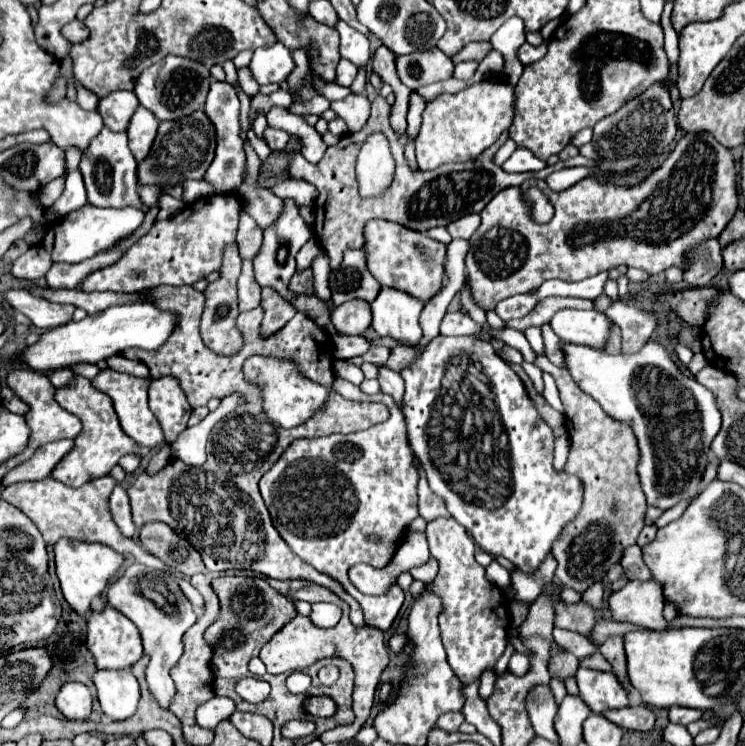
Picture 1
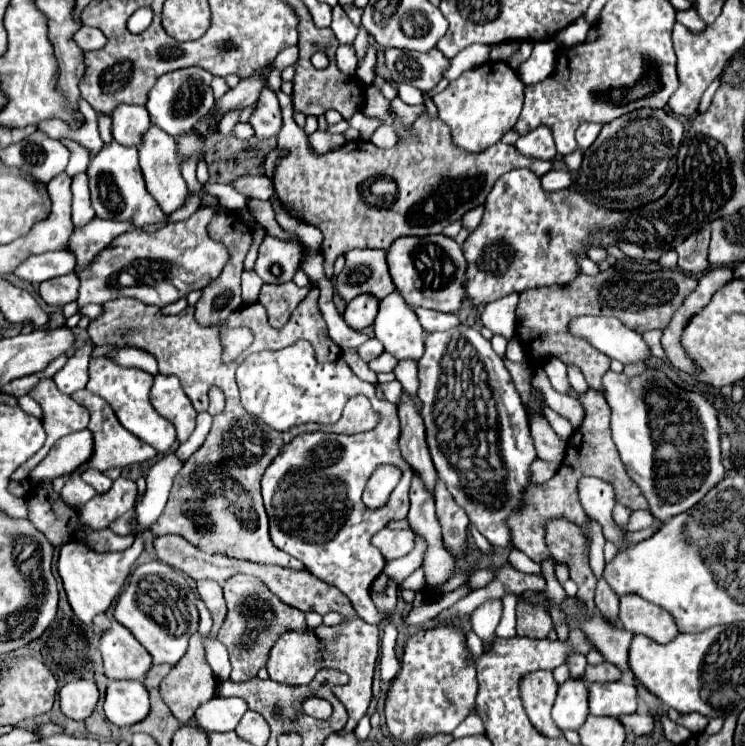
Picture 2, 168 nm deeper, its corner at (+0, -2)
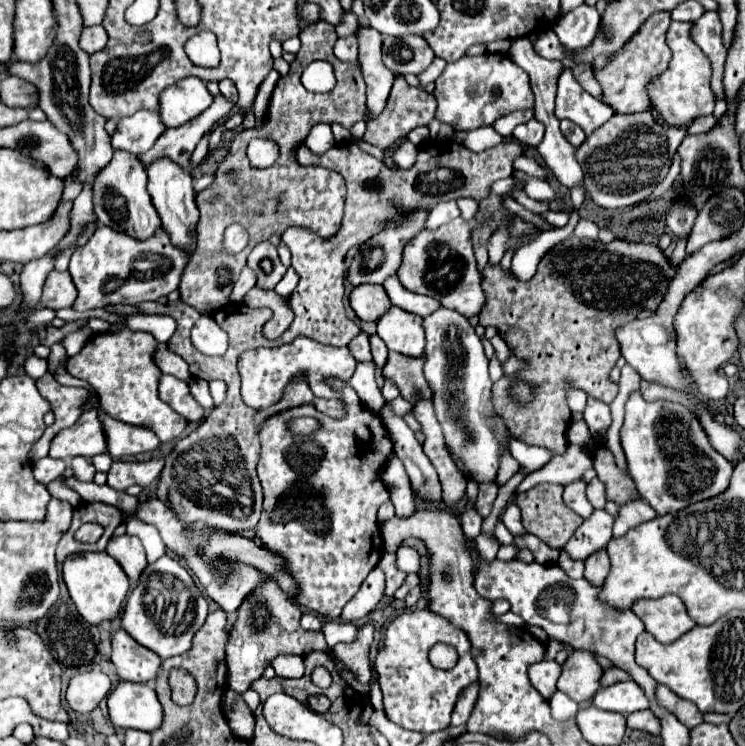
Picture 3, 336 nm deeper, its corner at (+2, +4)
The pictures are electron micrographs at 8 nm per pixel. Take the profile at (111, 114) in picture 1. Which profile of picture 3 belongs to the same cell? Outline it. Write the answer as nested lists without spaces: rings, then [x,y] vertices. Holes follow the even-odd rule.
[[[138,110],[134,116],[126,116],[118,122],[116,132],[112,134],[112,148],[142,154],[152,148],[164,130],[166,126],[162,124],[158,112]]]

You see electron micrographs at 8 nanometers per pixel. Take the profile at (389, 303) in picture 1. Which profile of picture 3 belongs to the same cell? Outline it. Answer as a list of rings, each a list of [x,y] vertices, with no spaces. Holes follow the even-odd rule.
[[[392,306],[378,320],[378,336],[384,340],[388,350],[404,356],[424,356],[422,318],[398,306]]]

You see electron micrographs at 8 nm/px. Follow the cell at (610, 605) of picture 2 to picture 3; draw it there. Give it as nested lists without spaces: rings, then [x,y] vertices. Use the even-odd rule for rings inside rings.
[[[606,548],[594,552],[592,556],[586,558],[586,572],[584,572],[584,576],[586,576],[592,584],[602,586],[602,580],[608,576],[608,572],[610,572],[610,562],[608,562]]]

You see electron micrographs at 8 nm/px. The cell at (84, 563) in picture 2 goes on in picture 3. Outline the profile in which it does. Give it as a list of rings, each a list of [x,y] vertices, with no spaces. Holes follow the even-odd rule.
[[[82,552],[68,556],[64,562],[64,582],[80,616],[90,624],[114,620],[120,616],[128,594],[128,576],[122,566],[106,552]]]

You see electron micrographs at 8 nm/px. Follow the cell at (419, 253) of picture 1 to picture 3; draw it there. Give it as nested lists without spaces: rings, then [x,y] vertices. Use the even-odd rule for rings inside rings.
[[[456,218],[438,230],[422,230],[404,248],[402,266],[398,270],[398,278],[408,290],[436,298],[442,306],[452,308],[466,318],[478,316],[486,304],[486,292],[482,292],[482,274],[474,258],[470,230],[472,228],[464,218]]]

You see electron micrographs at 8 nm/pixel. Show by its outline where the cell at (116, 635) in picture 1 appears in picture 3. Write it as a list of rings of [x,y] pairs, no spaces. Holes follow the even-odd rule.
[[[118,630],[112,638],[112,662],[122,680],[146,684],[154,680],[162,668],[158,654],[140,646],[130,634]]]

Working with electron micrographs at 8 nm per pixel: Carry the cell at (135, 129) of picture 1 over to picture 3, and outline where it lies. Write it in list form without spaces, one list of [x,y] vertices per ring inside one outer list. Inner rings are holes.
[[[156,160],[150,164],[148,172],[148,192],[152,202],[162,218],[162,226],[170,236],[170,242],[182,250],[196,248],[196,226],[198,226],[198,208],[194,204],[196,192],[192,190],[192,176],[182,170],[178,164],[170,164],[170,160]]]

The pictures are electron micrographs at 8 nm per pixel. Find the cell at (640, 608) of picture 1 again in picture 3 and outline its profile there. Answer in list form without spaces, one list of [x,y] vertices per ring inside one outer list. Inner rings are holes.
[[[674,594],[658,600],[640,600],[634,604],[632,612],[644,622],[646,630],[658,642],[674,642],[696,626],[696,622],[688,616],[684,602]]]

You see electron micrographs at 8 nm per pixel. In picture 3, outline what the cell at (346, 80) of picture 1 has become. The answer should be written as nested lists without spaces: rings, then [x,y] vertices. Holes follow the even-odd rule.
[[[350,34],[350,36],[338,38],[338,40],[336,40],[336,46],[334,46],[334,54],[336,54],[340,60],[354,62],[354,60],[358,58],[358,40],[356,40],[356,36]]]

